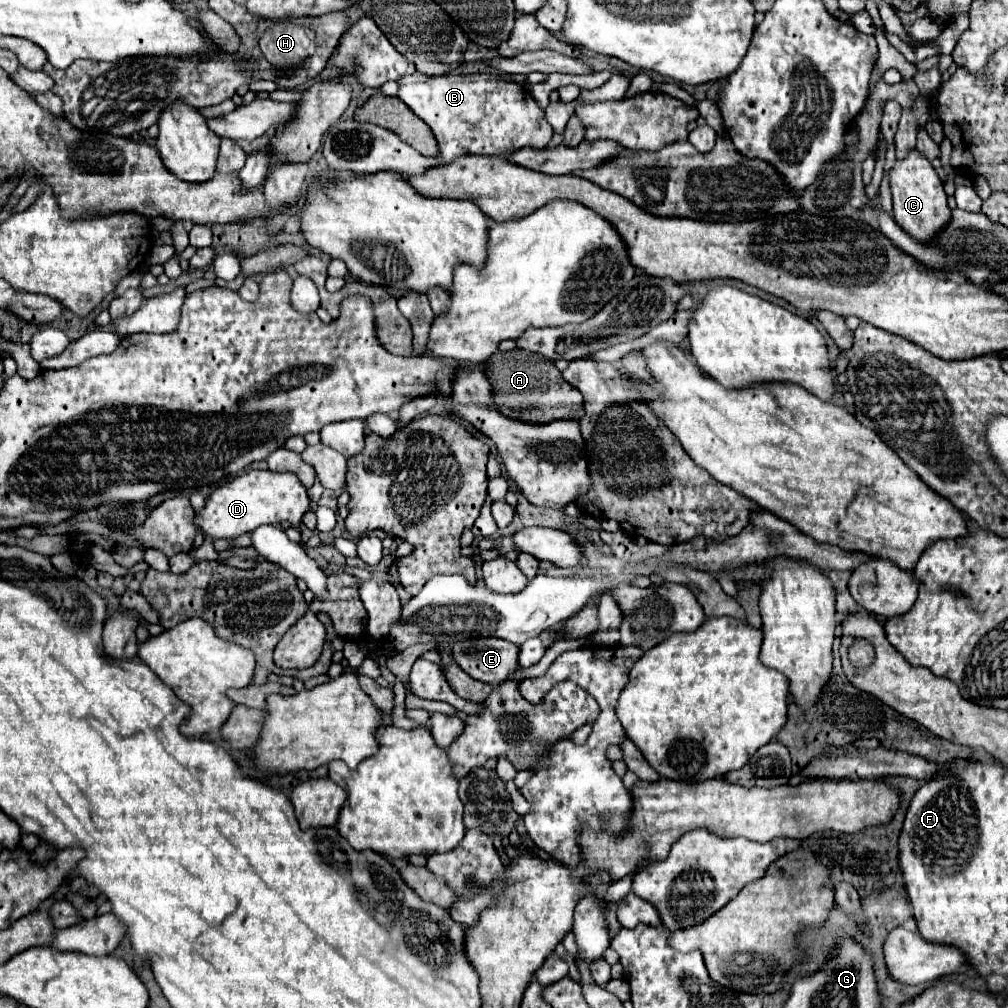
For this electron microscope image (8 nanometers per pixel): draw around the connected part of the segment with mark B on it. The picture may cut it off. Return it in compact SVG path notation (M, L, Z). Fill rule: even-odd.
M487 73L477 75L439 75L429 77L423 83L411 83L401 85L397 97L419 117L423 119L431 131L435 133L435 139L439 143L439 155L445 163L451 163L455 157L479 153L479 155L499 155L499 157L511 157L515 149L531 147L531 149L543 149L547 147L553 129L545 119L545 113L537 107L531 93L513 81L495 79Z

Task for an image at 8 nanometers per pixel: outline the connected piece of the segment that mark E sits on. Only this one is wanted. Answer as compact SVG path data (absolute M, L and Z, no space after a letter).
M469 637L453 645L453 659L471 677L499 685L519 663L519 647L497 637Z

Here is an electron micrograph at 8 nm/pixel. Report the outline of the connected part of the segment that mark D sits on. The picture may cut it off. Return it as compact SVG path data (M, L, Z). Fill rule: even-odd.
M269 469L247 471L211 493L203 511L195 517L195 525L209 537L233 539L257 529L259 525L279 525L281 521L299 525L307 509L309 509L307 489L299 485L295 473L275 473Z

